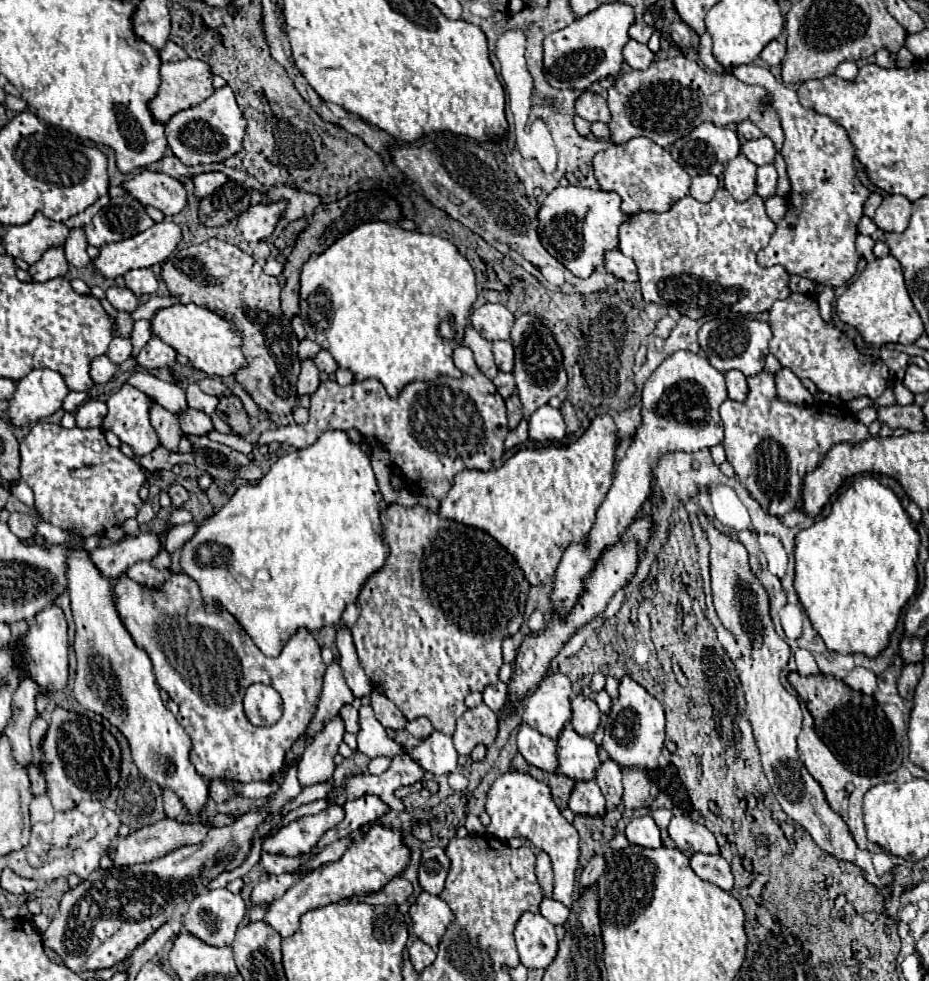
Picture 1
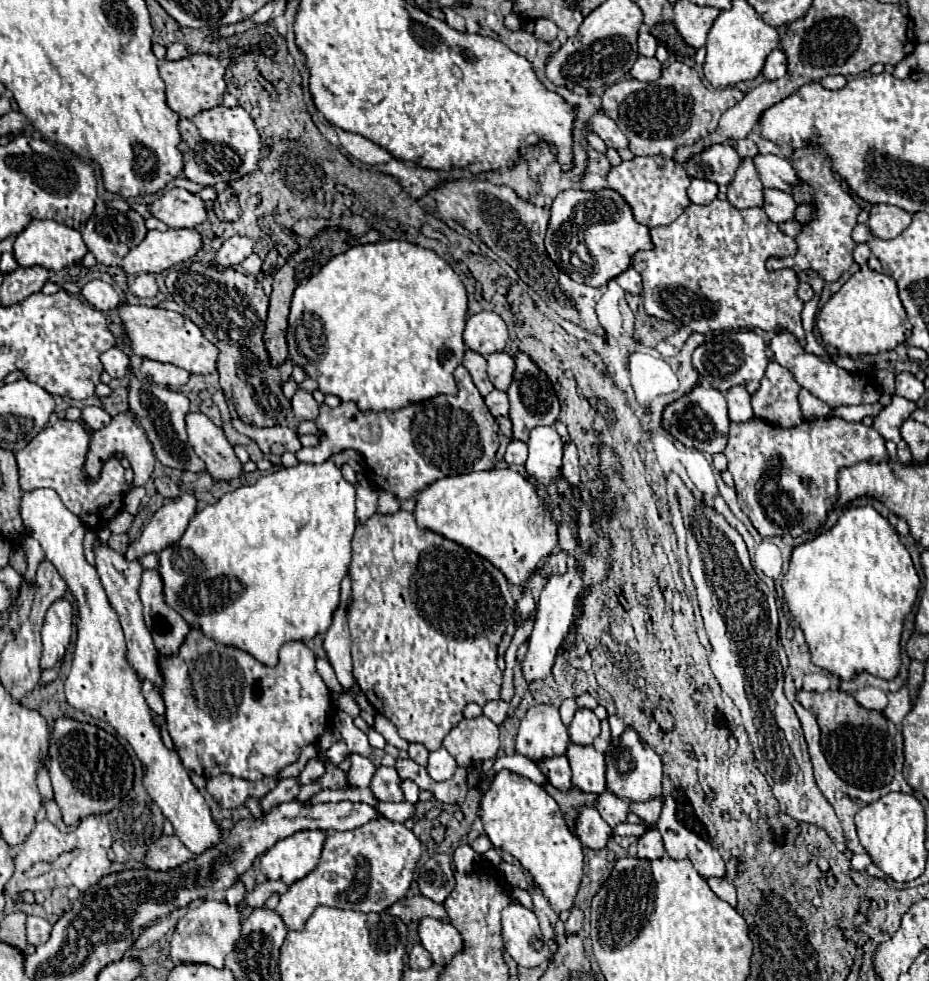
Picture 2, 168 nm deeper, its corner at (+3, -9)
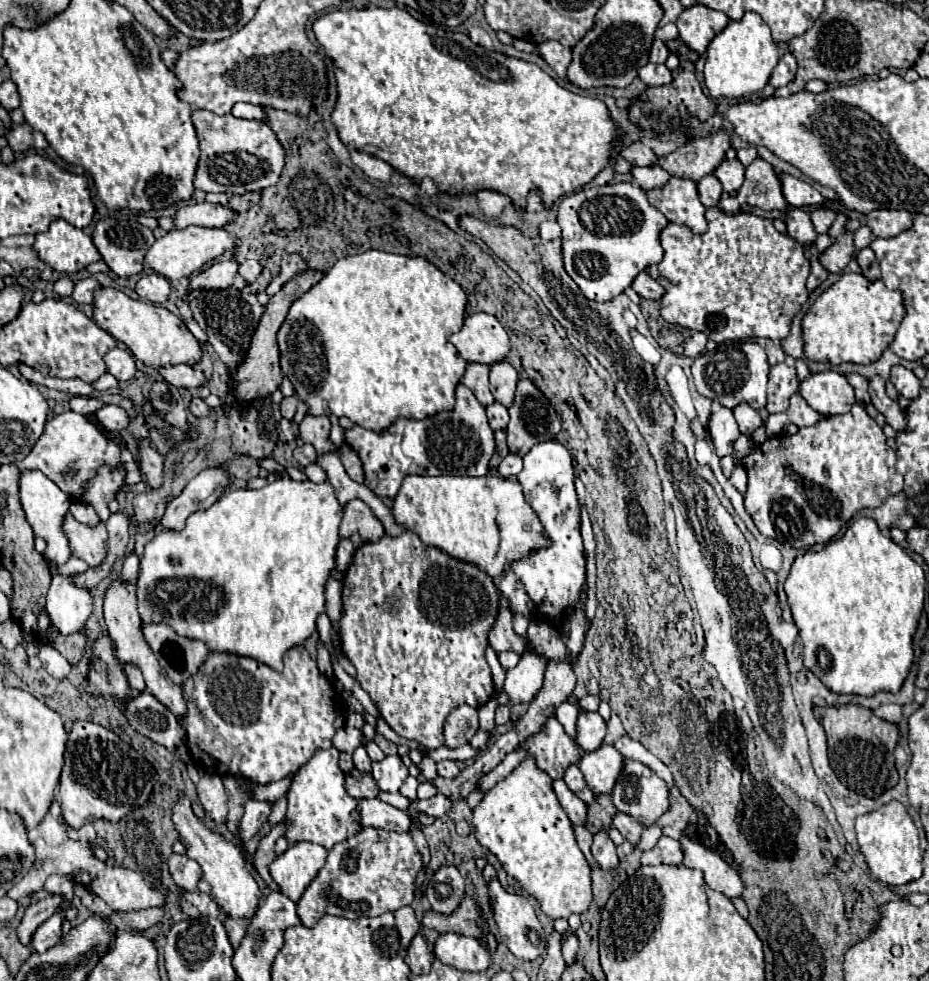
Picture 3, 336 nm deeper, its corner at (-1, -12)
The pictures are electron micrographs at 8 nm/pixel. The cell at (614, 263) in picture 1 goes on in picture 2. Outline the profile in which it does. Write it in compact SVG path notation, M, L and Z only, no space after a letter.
M634 268L624 270L620 276L614 278L614 282L626 292L632 292L632 294L640 294L642 292L642 278Z

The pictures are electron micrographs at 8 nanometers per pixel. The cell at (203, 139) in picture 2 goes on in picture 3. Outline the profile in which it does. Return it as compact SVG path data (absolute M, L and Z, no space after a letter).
M194 111L192 123L200 139L200 163L194 179L194 187L204 193L242 195L250 191L262 191L278 183L286 151L274 131L260 121L238 119L234 115L214 115L210 111Z

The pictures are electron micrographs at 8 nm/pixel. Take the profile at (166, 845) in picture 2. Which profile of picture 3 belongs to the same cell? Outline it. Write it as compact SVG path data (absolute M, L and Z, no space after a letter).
M172 853L168 859L168 867L170 867L170 875L178 887L182 887L184 891L198 891L198 883L202 879L202 869L194 859Z

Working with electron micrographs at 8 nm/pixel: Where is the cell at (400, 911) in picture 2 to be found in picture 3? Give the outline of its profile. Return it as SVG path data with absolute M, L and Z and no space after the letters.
M468 897L448 917L442 915L442 913L434 913L434 911L424 913L422 925L428 927L428 929L436 929L438 933L460 933L460 935L468 935L468 937L474 937L480 943L484 943L482 917L476 911L474 901L468 899Z

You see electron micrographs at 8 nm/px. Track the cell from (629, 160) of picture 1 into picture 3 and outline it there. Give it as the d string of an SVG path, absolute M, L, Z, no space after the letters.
M670 177L666 187L652 189L646 193L648 193L648 201L654 207L658 207L668 221L686 225L694 233L706 231L706 227L708 227L706 217L704 217L706 207L700 203L694 181Z

